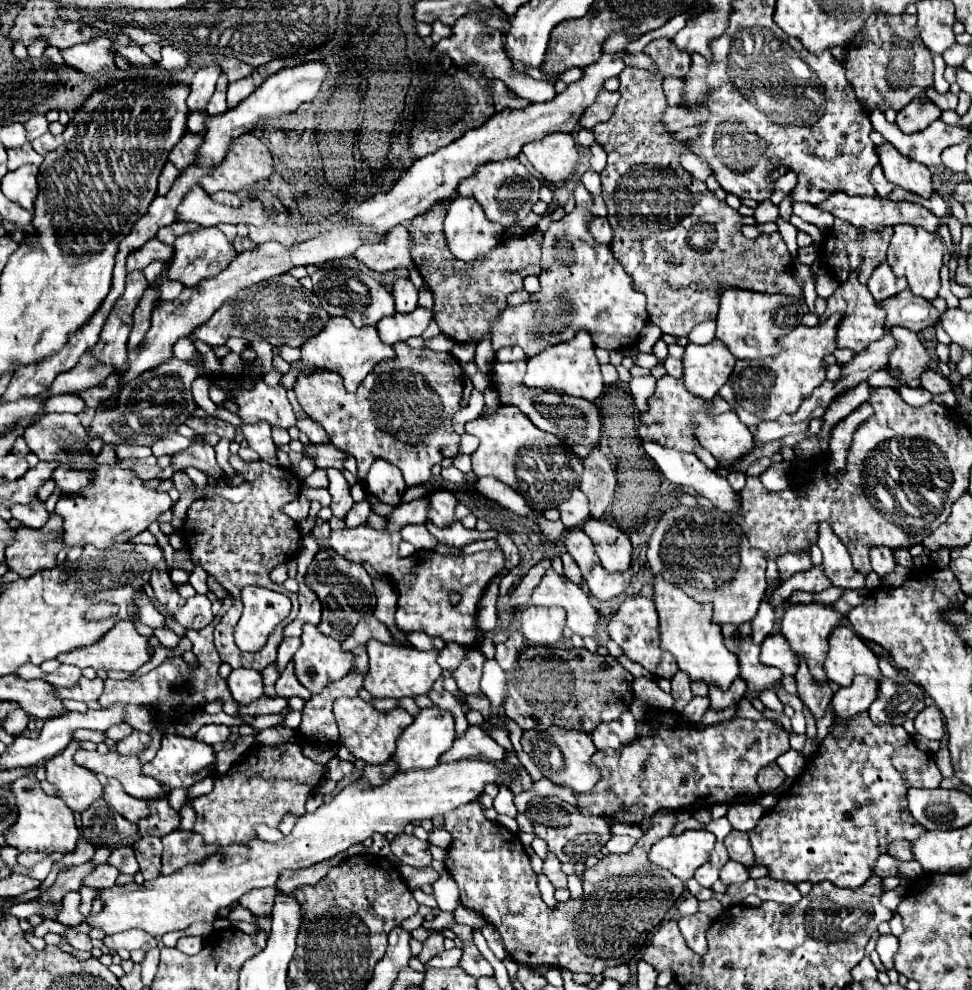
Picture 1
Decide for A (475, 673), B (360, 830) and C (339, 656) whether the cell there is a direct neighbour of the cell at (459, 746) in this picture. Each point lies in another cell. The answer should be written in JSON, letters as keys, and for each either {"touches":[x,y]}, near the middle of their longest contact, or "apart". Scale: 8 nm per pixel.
{"A":"apart","B":{"touches":[472,758]},"C":"apart"}

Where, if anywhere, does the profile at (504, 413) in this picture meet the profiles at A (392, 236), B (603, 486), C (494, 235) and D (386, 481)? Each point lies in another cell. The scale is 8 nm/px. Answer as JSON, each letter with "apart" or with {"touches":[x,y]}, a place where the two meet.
{"A":"apart","B":{"touches":[582,473]},"C":"apart","D":"apart"}

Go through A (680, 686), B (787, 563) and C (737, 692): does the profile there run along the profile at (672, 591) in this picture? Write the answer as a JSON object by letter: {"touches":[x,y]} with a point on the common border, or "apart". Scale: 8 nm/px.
{"A":{"touches":[687,673]},"B":"apart","C":{"touches":[724,688]}}

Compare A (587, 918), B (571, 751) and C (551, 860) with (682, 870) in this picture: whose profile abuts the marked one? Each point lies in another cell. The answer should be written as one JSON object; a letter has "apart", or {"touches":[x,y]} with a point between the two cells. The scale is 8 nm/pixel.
{"A":{"touches":[660,866]},"B":"apart","C":"apart"}

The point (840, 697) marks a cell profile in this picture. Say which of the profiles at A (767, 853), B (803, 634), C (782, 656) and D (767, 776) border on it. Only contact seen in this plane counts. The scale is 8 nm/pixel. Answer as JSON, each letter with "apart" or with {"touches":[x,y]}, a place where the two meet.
{"A":{"touches":[852,716]},"B":"apart","C":"apart","D":"apart"}

